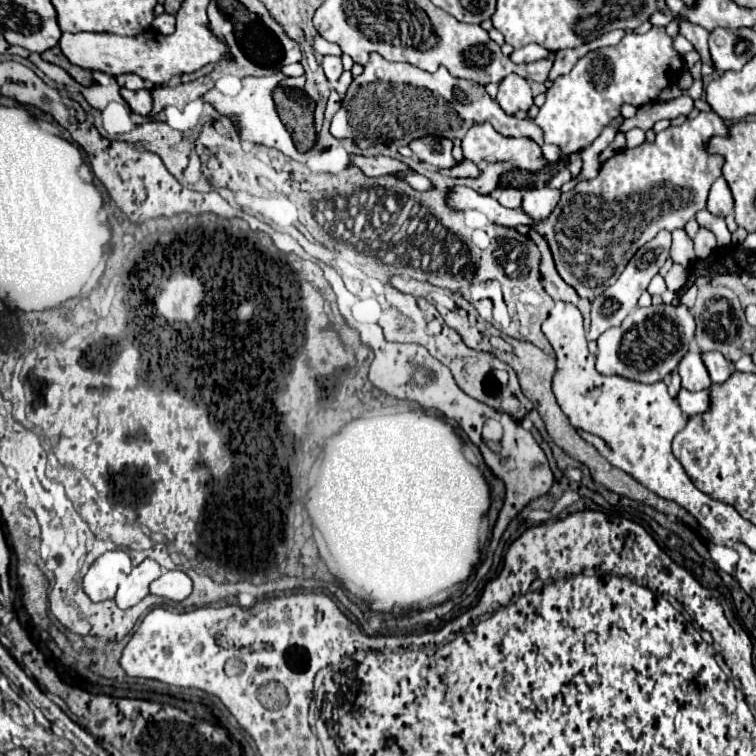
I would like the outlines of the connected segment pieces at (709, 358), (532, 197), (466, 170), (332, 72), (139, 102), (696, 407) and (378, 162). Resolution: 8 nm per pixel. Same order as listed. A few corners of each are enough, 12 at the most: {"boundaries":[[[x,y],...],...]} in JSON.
{"boundaries":[[[702,352],[712,382],[724,382],[734,366],[720,352]],[[560,190],[524,192],[522,210],[544,222],[560,200]],[[466,158],[448,170],[454,176],[474,176],[480,174],[476,164]],[[324,56],[322,68],[330,82],[342,76],[342,60]],[[146,88],[126,90],[120,94],[132,112],[146,116],[152,98]],[[680,390],[676,396],[684,414],[708,410],[708,392]],[[352,154],[350,164],[366,176],[398,174],[408,166],[388,156]]]}

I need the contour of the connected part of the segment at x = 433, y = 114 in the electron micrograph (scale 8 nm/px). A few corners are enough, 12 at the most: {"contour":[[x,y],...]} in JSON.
{"contour":[[370,54],[332,118],[360,150],[422,136],[462,140],[504,114],[482,84]]}

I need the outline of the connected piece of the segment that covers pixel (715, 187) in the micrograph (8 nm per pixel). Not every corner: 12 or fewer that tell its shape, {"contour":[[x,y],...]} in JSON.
{"contour":[[722,176],[712,184],[706,208],[710,214],[732,212],[734,198]]}

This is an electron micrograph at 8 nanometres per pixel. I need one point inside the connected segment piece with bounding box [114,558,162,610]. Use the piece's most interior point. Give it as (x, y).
(133, 587)

